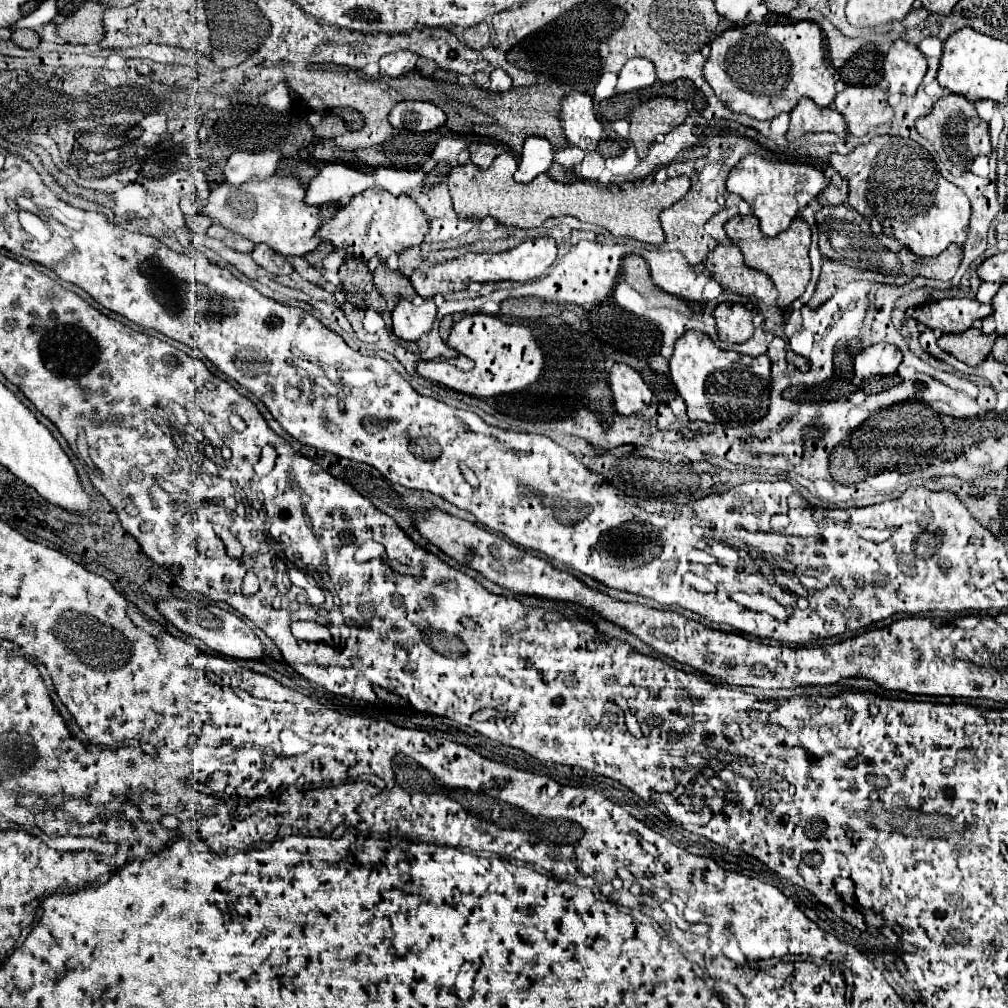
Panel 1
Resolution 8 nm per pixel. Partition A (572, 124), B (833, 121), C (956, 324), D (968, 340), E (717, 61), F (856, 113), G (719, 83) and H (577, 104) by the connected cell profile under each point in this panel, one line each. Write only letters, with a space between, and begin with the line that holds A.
A H
B
C
D
E G
F

